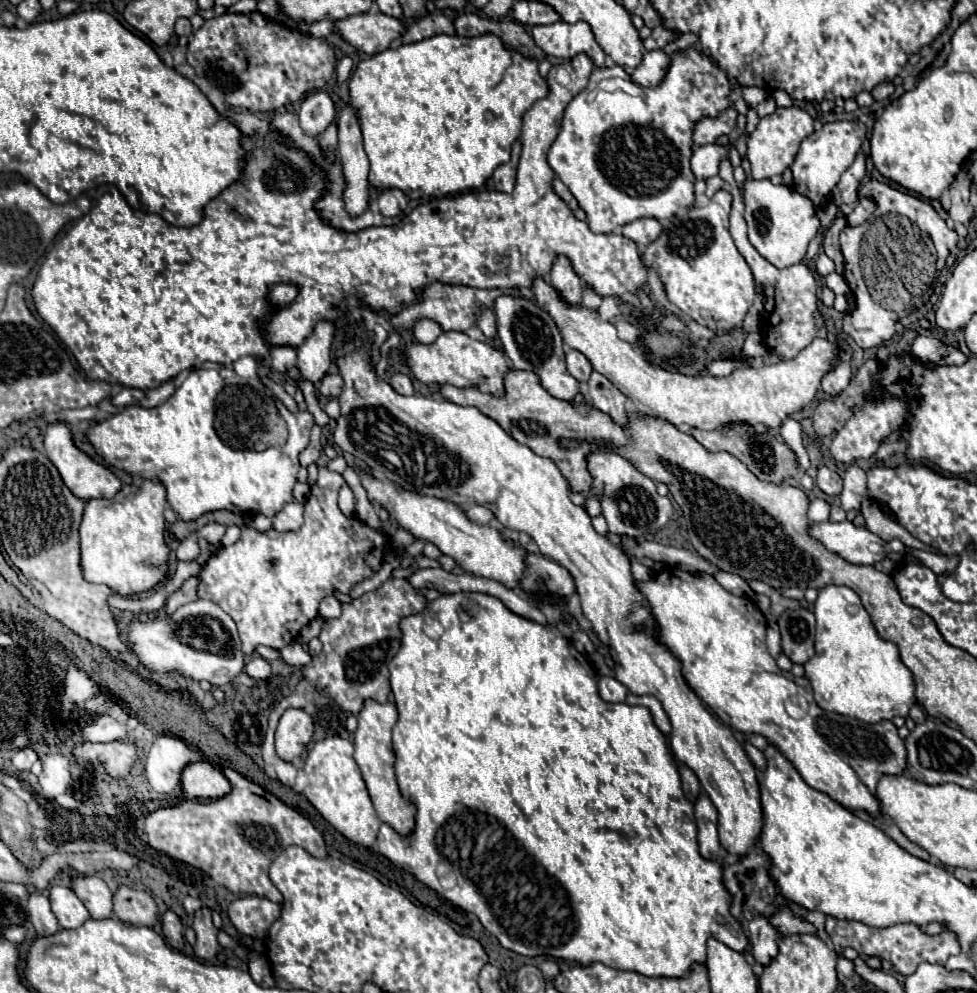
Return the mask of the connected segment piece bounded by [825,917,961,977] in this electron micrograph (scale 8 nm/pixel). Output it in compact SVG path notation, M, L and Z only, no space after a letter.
M827 917L825 923L825 931L829 935L829 941L833 945L835 951L843 951L845 947L853 947L863 955L877 955L879 959L887 959L893 965L893 971L897 971L899 975L911 975L917 965L921 961L927 963L937 963L937 965L945 965L947 957L951 955L959 955L959 939L953 931L943 929L939 935L927 935L921 931L921 927L913 925L913 923L897 923L891 927L871 927L865 925L861 921L847 921L847 919L837 919L837 917Z

